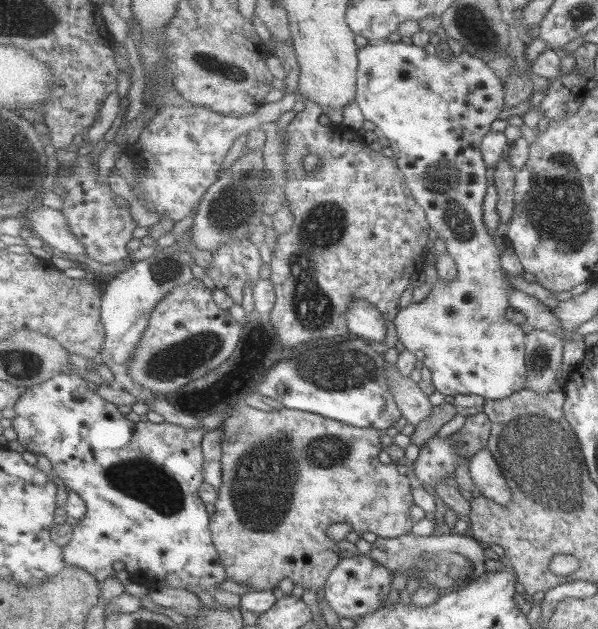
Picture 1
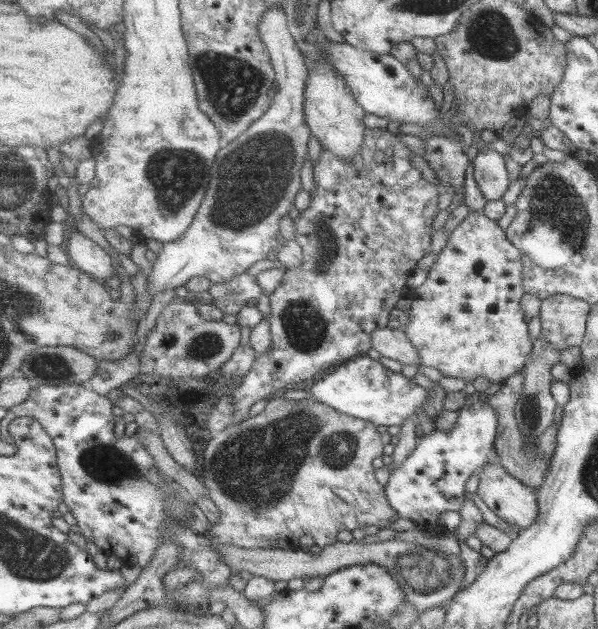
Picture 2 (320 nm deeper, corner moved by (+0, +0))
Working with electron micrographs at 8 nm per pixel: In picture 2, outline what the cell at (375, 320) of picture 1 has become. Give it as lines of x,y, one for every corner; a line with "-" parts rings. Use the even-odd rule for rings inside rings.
381,328
374,333
374,349
387,358
398,360
402,365
421,366
422,356
410,336
398,328

